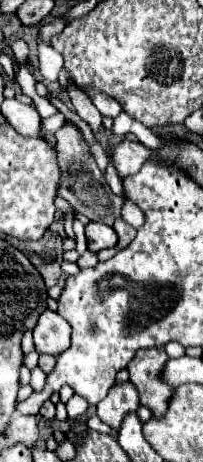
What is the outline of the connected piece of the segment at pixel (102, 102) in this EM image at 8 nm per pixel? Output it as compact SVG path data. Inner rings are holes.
M89 90L89 98L91 98L91 102L95 104L95 108L101 112L101 116L117 118L117 116L123 112L121 104L119 104L115 98L109 98L109 96L99 94L99 92L93 92L93 90Z

